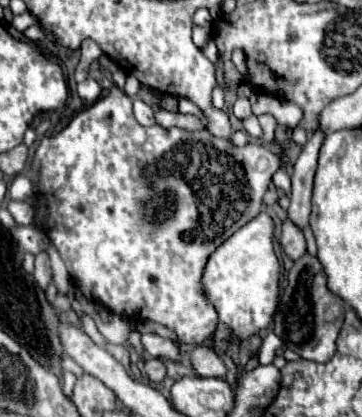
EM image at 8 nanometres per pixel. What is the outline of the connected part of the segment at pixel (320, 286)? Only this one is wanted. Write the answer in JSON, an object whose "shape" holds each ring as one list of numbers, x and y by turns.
{"shape":[[304,253,298,261,294,261,288,273,288,285,280,295,278,311,274,315,274,333,290,351,298,353,302,359,326,363,334,355,334,343,342,321,344,301,328,289,328,279,318,257]]}

